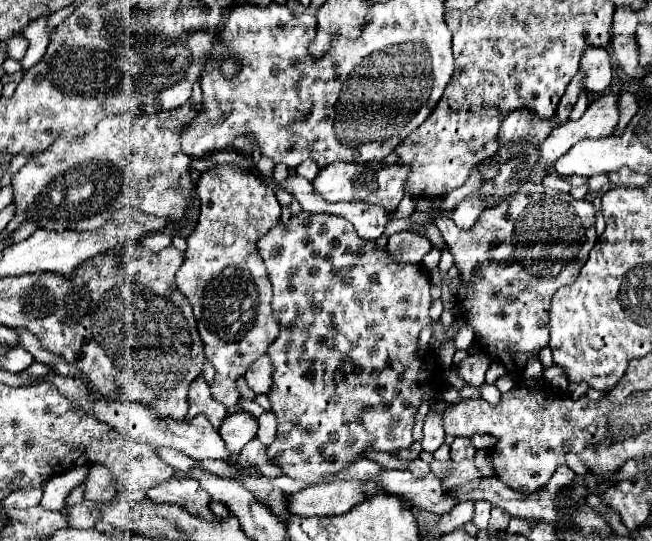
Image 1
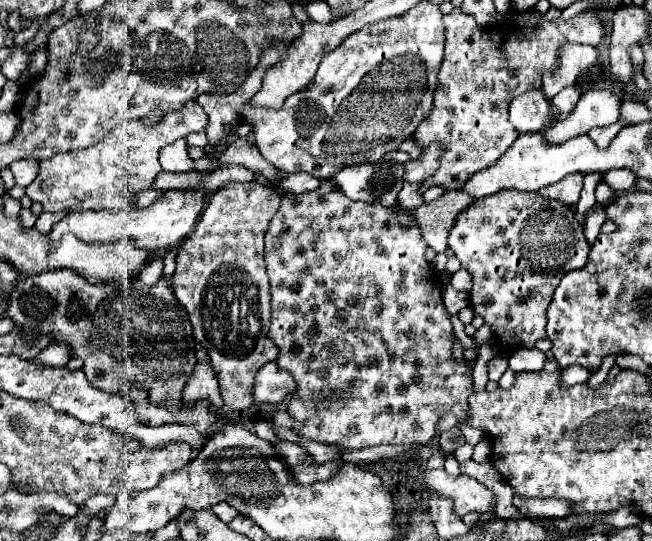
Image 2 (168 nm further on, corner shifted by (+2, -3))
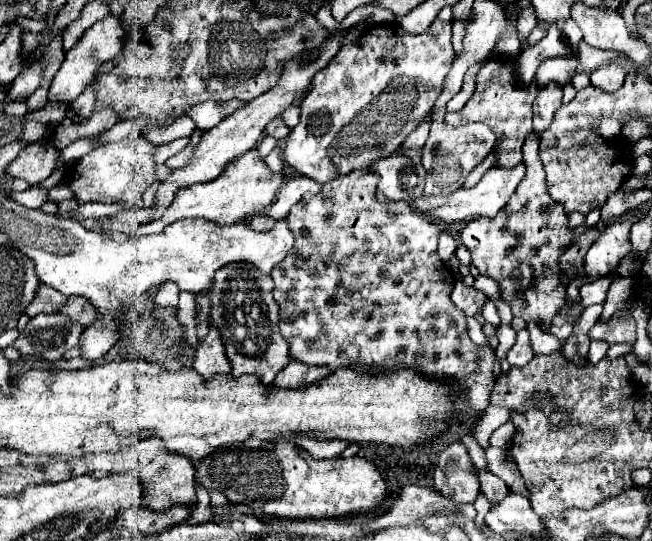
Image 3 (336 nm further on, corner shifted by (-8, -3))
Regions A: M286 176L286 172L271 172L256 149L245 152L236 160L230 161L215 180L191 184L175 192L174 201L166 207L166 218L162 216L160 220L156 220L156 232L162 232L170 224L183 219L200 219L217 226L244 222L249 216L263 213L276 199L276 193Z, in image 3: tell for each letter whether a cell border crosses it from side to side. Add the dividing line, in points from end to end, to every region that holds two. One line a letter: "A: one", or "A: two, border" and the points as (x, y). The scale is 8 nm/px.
A: one

